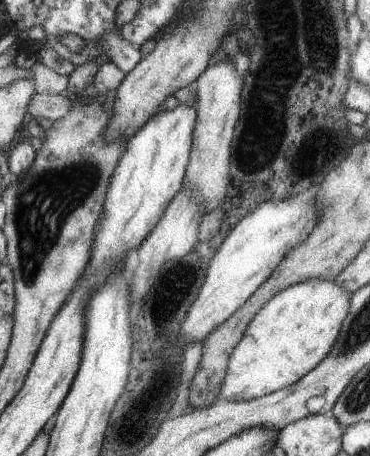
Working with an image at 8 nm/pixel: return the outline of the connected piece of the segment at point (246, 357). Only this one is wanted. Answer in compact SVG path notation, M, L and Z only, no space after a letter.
M312 278L284 288L257 311L229 357L219 397L243 402L291 386L312 371L340 335L351 293L335 279Z

